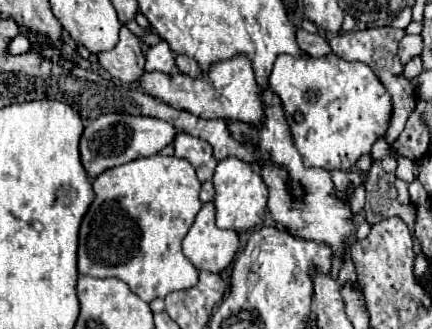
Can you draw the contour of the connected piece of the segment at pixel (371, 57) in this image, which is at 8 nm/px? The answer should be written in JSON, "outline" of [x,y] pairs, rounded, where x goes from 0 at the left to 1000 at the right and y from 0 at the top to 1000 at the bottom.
{"outline":[[[859,82],[859,88],[840,88],[840,94],[808,94],[808,100],[785,100],[775,106],[762,131],[775,167],[785,167],[789,179],[803,185],[836,185],[850,191],[868,228],[877,234],[877,246],[887,252],[887,264],[900,277],[905,307],[910,307],[910,337],[905,337],[905,368],[891,404],[896,435],[905,438],[905,422],[919,422],[938,389],[940,371],[949,347],[961,331],[961,289],[956,289],[956,264],[951,246],[942,246],[933,234],[933,198],[924,191],[919,173],[919,125],[938,106],[933,88],[910,88],[910,82]]]}

